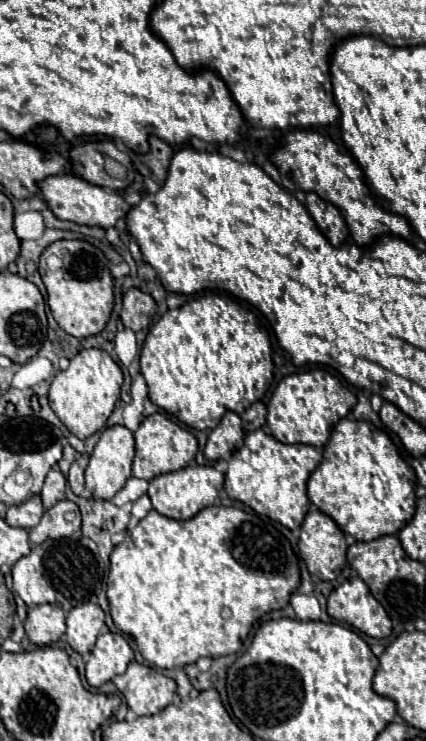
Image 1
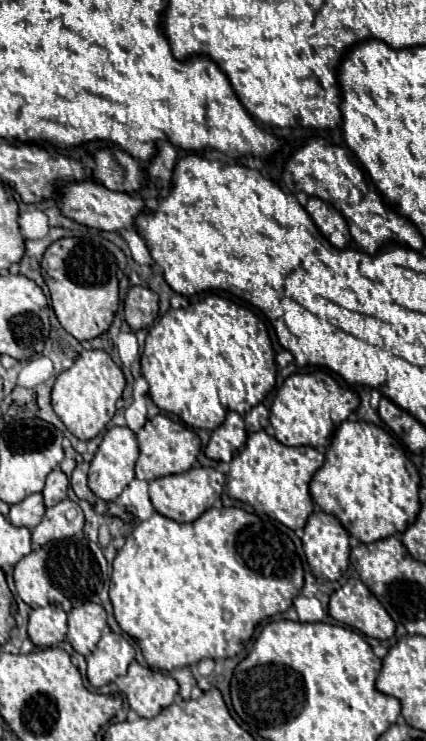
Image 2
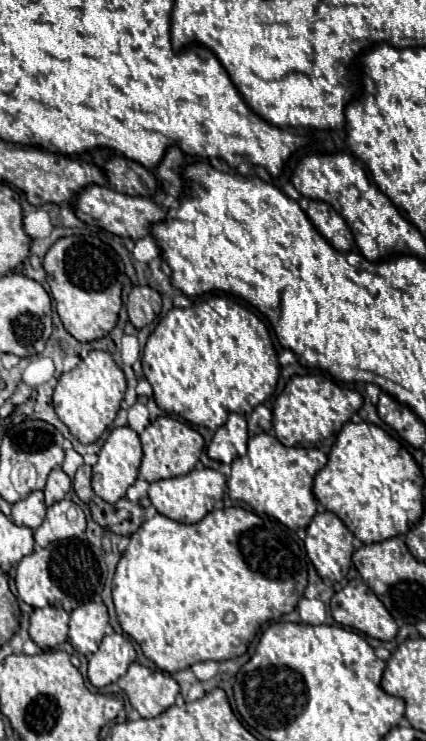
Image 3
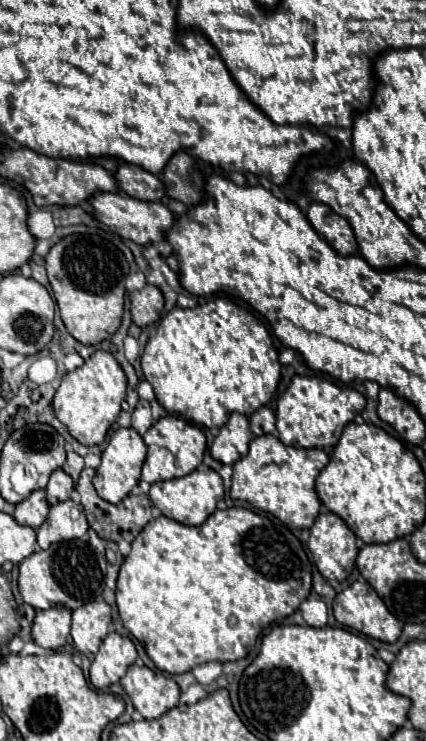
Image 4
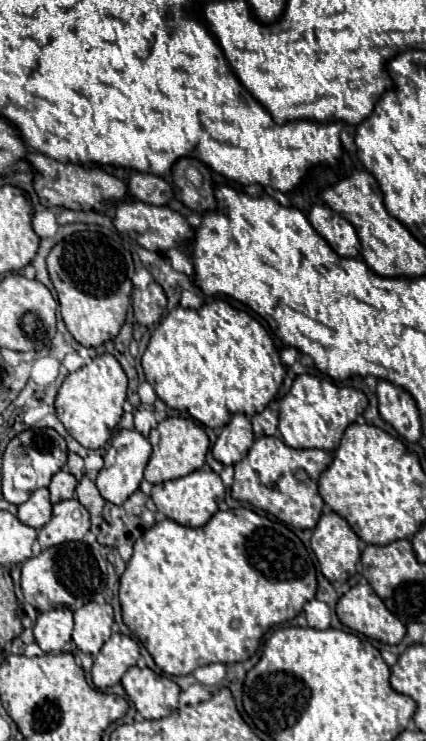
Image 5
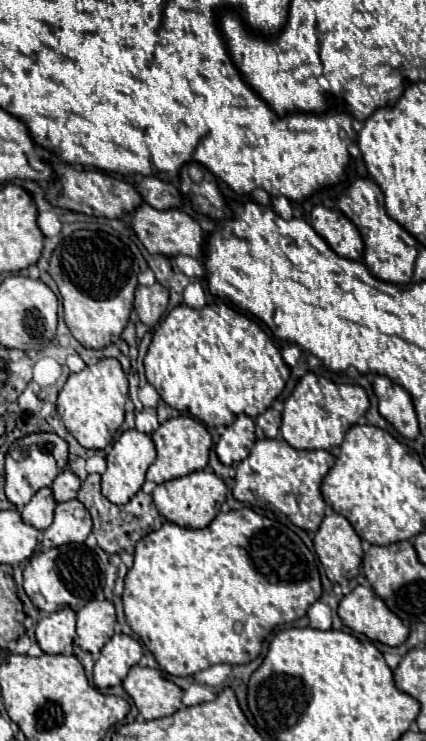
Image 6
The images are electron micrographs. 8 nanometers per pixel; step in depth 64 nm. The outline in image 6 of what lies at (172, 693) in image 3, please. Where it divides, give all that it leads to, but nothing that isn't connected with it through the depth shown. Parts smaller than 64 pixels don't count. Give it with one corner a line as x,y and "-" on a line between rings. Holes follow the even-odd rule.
132,666
122,684
146,720
164,718
182,708
184,692
172,680
166,680
160,670

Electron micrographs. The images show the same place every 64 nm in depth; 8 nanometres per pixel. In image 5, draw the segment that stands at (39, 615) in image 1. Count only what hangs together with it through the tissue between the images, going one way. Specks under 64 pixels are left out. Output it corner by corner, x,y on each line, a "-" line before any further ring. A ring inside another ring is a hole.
54,608
42,612
34,626
36,644
44,652
62,652
72,638
72,612
68,608

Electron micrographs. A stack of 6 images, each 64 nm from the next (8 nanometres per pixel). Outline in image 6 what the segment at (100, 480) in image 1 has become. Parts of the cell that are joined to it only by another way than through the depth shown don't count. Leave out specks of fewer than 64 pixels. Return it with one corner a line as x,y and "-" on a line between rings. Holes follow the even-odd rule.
124,430
122,436
114,442
112,450
106,456
106,472
102,474
102,494
112,502
112,504
126,504
144,484
144,476
146,470
150,468
150,464
156,460
156,448
154,442
148,434
142,434
138,430

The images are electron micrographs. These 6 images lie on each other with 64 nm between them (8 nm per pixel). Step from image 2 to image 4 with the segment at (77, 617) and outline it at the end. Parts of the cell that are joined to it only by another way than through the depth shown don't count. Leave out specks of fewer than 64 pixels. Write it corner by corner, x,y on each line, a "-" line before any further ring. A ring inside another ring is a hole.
88,602
72,612
72,642
74,648
86,656
96,654
98,646
108,634
112,622
110,606
106,602

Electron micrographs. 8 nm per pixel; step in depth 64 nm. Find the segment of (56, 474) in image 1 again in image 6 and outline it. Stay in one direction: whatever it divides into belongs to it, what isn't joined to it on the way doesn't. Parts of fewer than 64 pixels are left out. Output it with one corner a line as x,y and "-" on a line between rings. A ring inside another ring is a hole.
64,470
64,472
60,472
56,478
54,478
54,482
52,482
52,494
54,494
54,500
56,502
66,502
66,500
72,500
72,498
76,498
76,494
78,494
78,490
80,490
80,478
74,474
74,472
70,472
70,470

